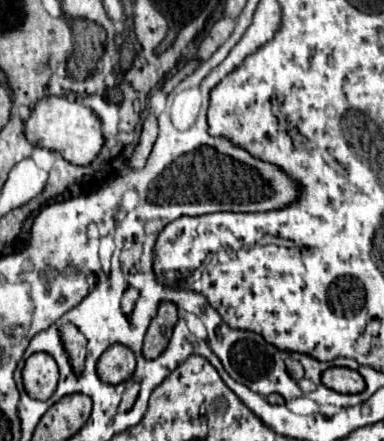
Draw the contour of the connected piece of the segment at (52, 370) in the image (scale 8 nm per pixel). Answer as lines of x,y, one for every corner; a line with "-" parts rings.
39,352
27,358
23,368
23,382
31,398
47,400
55,392
57,380
59,380
57,364
49,354

